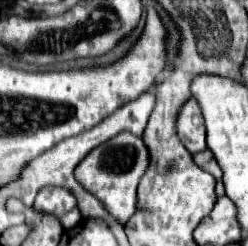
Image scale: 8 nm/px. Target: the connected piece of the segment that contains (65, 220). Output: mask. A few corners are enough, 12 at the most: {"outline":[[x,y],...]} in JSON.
{"outline":[[78,208],[60,216],[64,230],[74,228],[82,214]]}

